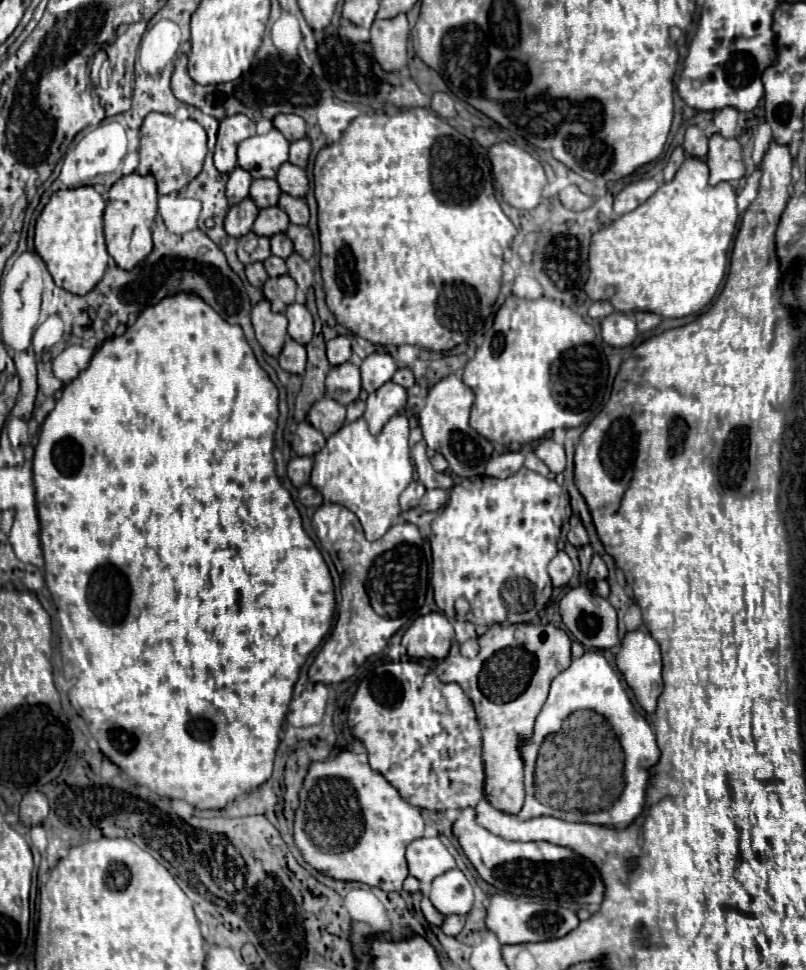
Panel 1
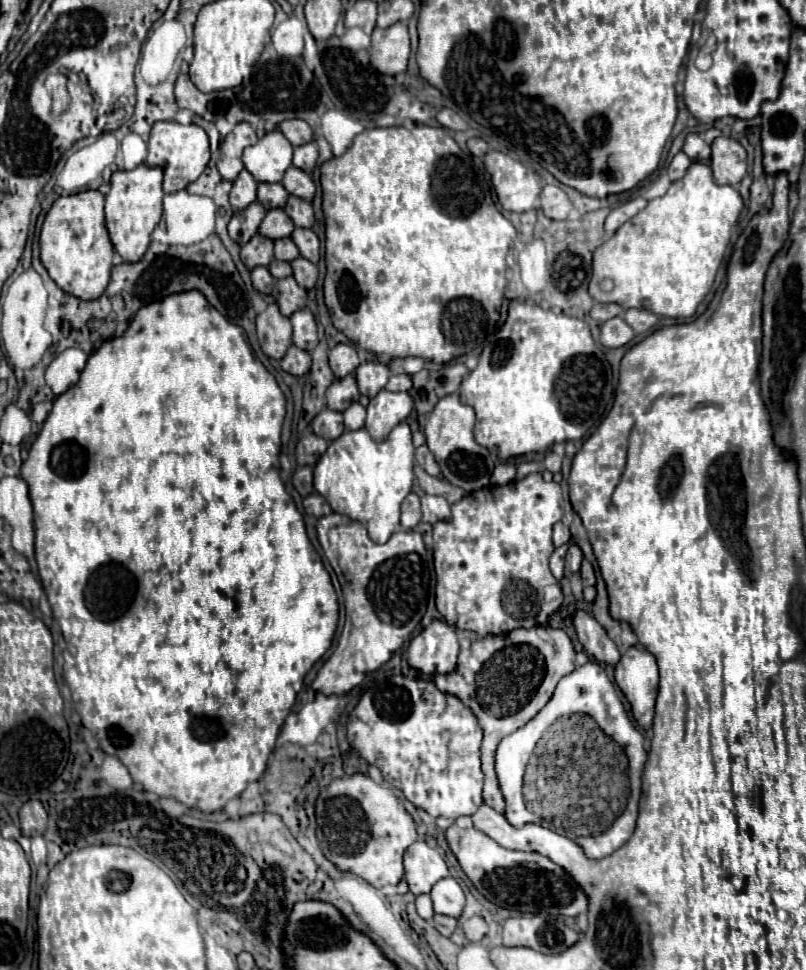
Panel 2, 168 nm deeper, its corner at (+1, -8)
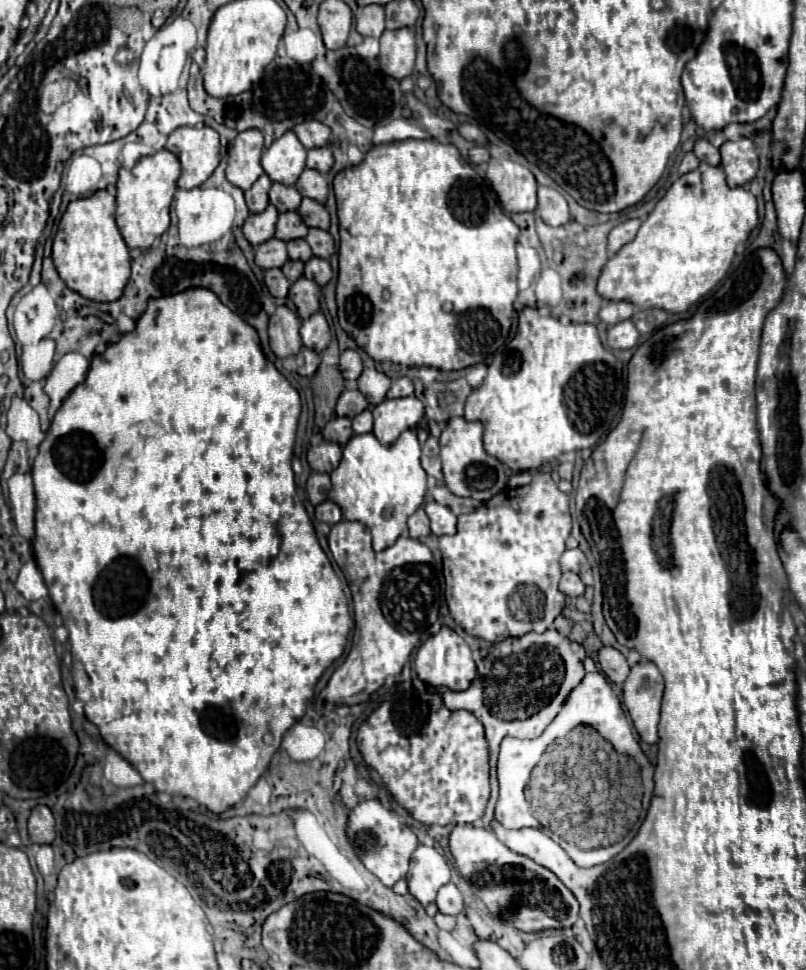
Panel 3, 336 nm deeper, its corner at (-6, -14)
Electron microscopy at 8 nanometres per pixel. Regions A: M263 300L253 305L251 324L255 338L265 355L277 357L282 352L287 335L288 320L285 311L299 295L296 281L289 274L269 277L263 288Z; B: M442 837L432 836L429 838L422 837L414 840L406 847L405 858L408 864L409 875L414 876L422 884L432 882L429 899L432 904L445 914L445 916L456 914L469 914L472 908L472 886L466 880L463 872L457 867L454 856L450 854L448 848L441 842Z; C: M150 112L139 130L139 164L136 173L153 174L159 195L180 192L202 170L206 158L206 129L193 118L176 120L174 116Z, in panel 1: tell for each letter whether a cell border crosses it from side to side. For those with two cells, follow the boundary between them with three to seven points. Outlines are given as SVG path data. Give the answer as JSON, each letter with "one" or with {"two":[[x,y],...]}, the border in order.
{"A":{"two":[[263,299],[270,303],[270,307],[275,312],[284,313]]},"B":{"two":[[457,867],[444,871],[431,881]]},"C":"one"}

